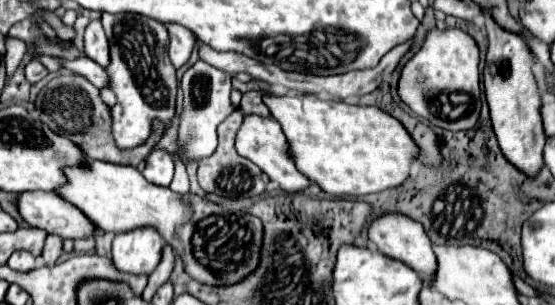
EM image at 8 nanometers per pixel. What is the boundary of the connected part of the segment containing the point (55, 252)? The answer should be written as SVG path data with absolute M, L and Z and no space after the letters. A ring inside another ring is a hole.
M49 234L45 238L45 248L41 252L41 262L45 266L53 266L59 260L59 256L61 256L61 242L63 242L61 236L55 236L55 234Z

